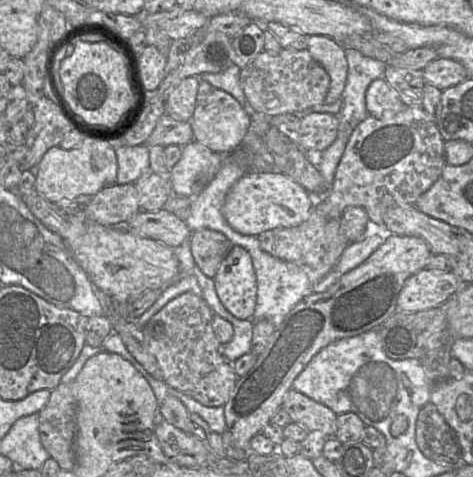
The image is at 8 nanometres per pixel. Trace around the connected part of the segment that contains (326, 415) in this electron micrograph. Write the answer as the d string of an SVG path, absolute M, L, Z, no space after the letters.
M294 388L286 394L282 408L289 413L293 423L308 431L321 431L327 437L334 436L336 432L338 415Z

